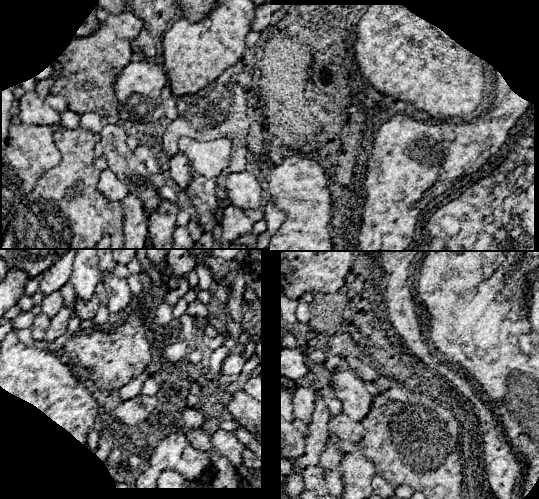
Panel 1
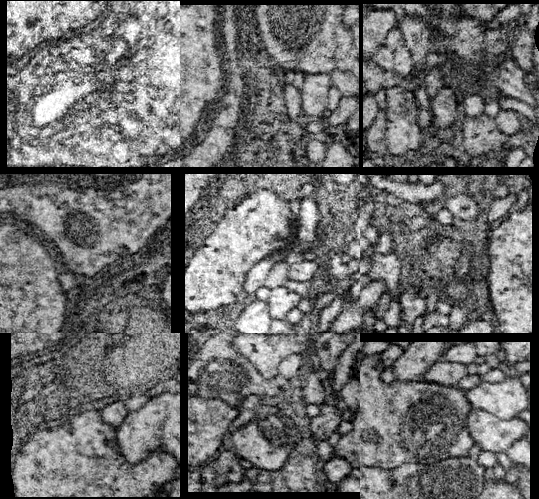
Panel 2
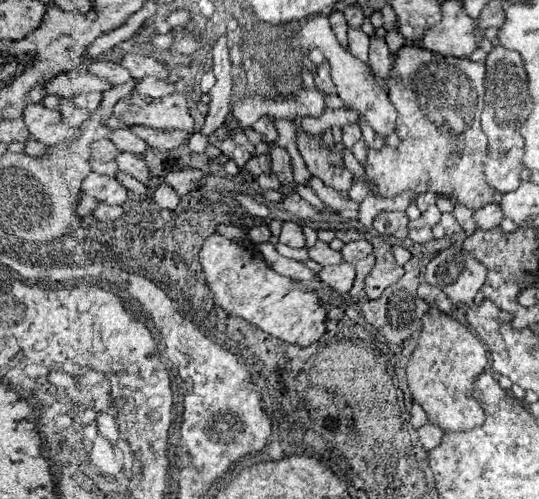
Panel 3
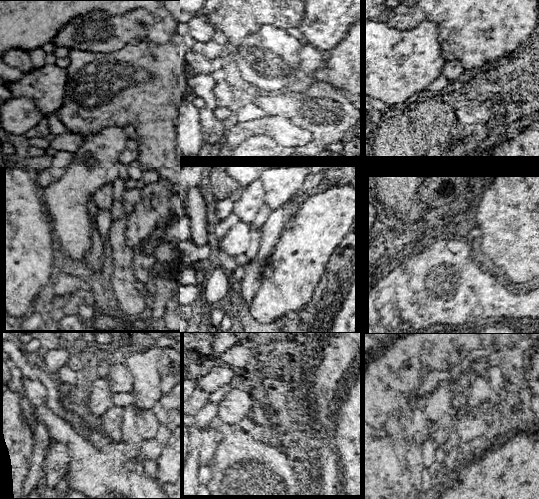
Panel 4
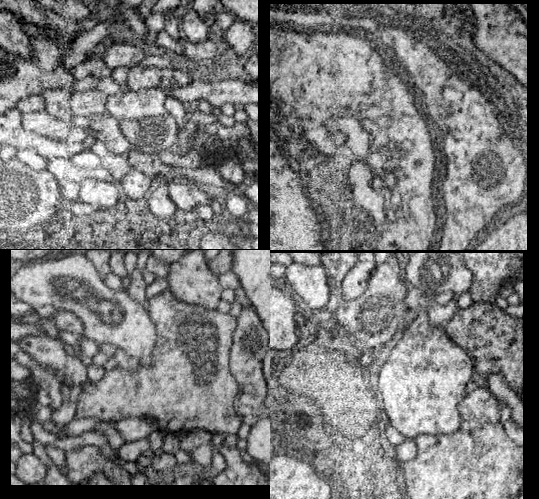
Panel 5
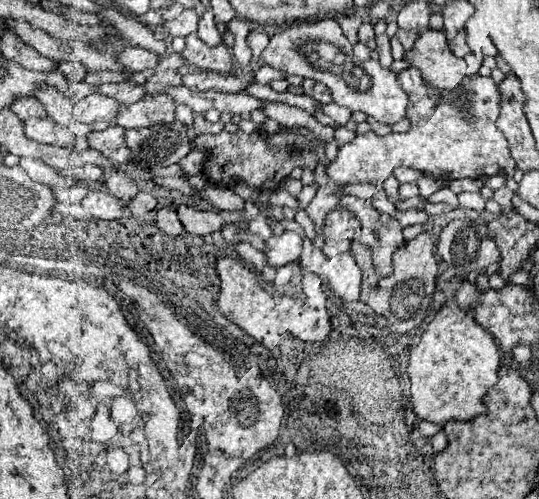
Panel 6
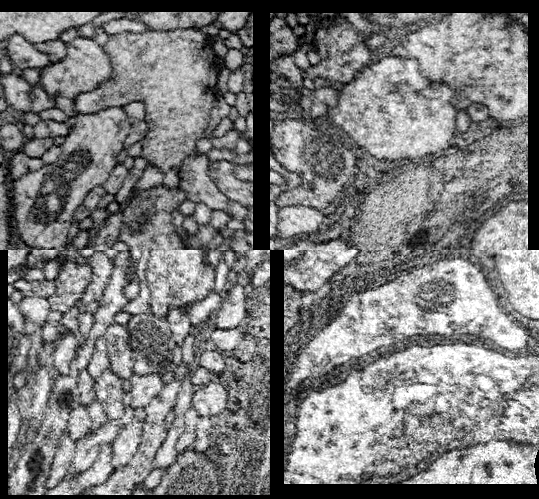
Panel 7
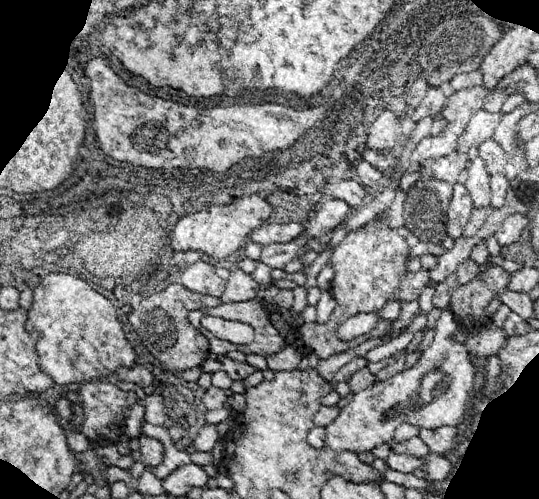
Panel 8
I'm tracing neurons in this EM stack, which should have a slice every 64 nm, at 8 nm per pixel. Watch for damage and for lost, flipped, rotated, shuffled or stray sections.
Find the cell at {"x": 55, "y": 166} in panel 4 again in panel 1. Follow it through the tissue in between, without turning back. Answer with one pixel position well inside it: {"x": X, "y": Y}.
{"x": 50, "y": 305}

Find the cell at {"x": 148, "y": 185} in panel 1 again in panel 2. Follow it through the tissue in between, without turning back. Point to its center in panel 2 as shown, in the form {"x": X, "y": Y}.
{"x": 323, "y": 426}

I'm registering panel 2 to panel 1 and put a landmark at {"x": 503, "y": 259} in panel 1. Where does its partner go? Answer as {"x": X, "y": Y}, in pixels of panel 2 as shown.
{"x": 120, "y": 97}

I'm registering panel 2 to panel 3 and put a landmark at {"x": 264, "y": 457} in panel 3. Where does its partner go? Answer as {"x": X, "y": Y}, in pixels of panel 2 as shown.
{"x": 59, "y": 272}

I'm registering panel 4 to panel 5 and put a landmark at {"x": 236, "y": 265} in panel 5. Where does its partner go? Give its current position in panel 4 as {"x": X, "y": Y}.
{"x": 26, "y": 53}

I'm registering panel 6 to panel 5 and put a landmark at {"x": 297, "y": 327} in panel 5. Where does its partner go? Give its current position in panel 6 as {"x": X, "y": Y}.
{"x": 331, "y": 318}

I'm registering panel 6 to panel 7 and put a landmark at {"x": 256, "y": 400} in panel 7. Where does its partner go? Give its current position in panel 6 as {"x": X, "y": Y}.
{"x": 111, "y": 254}

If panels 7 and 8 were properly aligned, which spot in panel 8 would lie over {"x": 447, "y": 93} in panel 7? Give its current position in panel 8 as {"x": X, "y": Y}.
{"x": 29, "y": 326}

